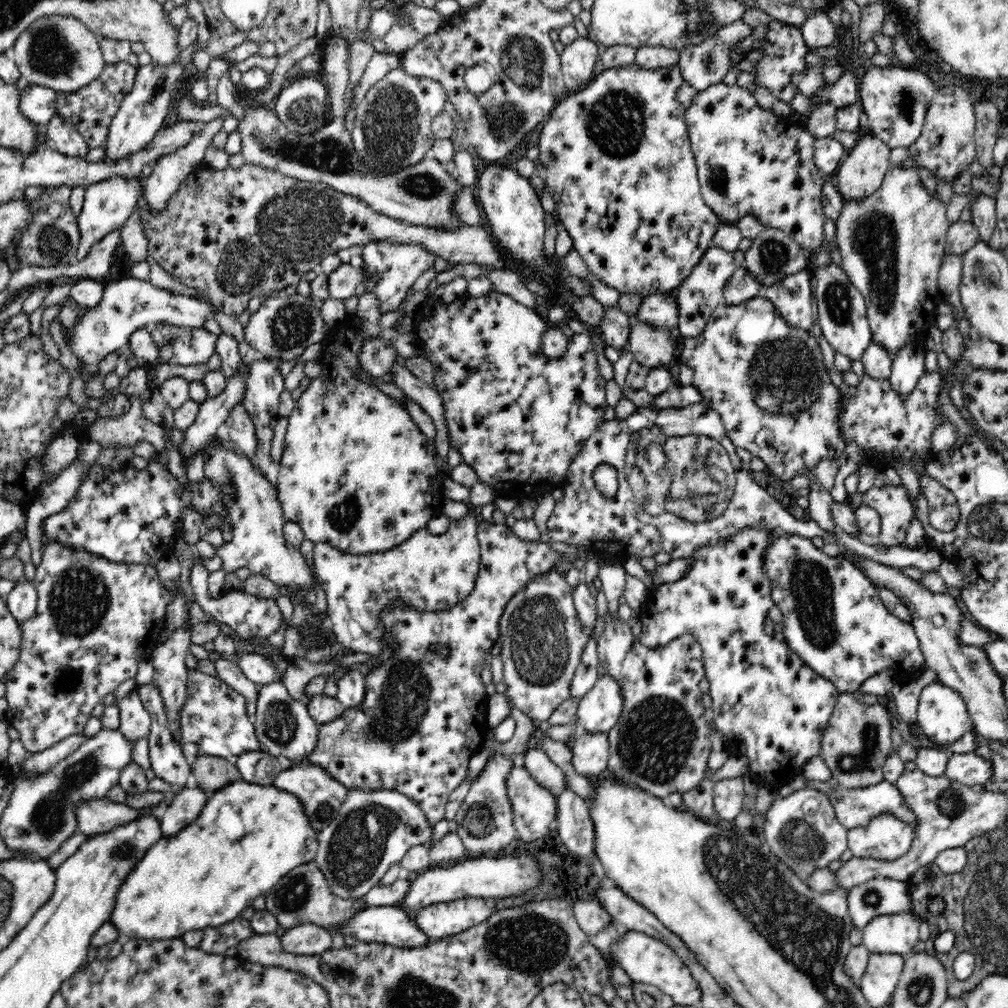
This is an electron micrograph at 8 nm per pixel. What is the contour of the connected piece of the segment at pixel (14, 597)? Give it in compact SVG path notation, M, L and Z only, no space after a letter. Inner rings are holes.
M18 581L13 590L4 597L12 617L22 625L35 615L38 594L33 582Z

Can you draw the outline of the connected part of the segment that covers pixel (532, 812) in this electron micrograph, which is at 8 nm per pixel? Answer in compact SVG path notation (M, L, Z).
M519 763L508 771L505 787L517 838L524 842L534 842L547 834L548 824L557 813L556 798L536 784L532 775Z

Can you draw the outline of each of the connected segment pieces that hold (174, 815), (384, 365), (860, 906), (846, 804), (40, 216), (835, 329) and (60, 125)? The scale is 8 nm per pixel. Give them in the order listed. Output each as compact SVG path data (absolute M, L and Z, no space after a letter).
M200 787L180 789L158 817L161 838L170 840L178 836L182 828L190 826L198 818L206 801L204 790Z
M368 341L360 344L357 350L357 364L373 377L388 373L394 360L393 351L382 341Z
M881 876L850 889L848 911L855 926L861 929L876 916L915 914L907 882Z
M882 781L861 789L849 789L839 786L825 793L836 820L850 830L862 827L870 817L884 811L902 817L910 826L915 825L915 816L903 803L895 784Z
M70 186L48 187L43 195L30 201L32 205L32 222L20 238L16 250L19 264L37 264L38 266L75 265L81 248L82 236L77 213L70 208Z
M831 264L819 271L812 270L812 274L814 276L813 297L816 298L821 331L835 352L846 356L851 362L858 362L864 356L864 350L868 348L868 344L872 344L863 294L852 284L849 276L836 265Z
M58 113L45 126L45 138L59 154L83 157L89 150L73 122L64 120Z

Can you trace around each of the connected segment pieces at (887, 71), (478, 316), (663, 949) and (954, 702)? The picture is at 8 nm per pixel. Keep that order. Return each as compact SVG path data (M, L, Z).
M894 61L890 65L876 66L867 64L867 69L859 82L861 109L868 115L871 134L891 150L907 149L912 142L920 138L925 117L936 94L932 78L920 71L917 66L902 66Z
M492 290L488 296L480 298L463 297L450 303L436 304L432 310L434 320L422 320L418 324L418 330L412 330L419 342L426 346L427 359L432 365L432 388L436 390L443 404L443 417L447 428L448 440L451 448L457 450L462 457L462 462L471 466L476 474L477 480L482 484L490 486L497 494L512 496L514 500L521 501L525 498L537 498L544 492L558 485L567 473L568 467L574 462L575 456L580 452L581 446L596 432L604 420L604 414L609 407L606 403L606 385L598 364L596 363L596 351L592 348L588 331L582 334L574 334L567 351L560 358L546 358L540 351L540 337L547 329L544 320L541 319L532 308L520 304L515 298Z
M626 931L620 943L615 948L614 957L618 966L622 967L632 980L655 986L667 994L676 1005L698 1006L702 998L702 989L694 979L690 967L680 959L678 953L665 942L649 937L643 932Z
M939 681L922 687L917 712L918 725L940 745L954 742L964 732L974 730L962 695Z

